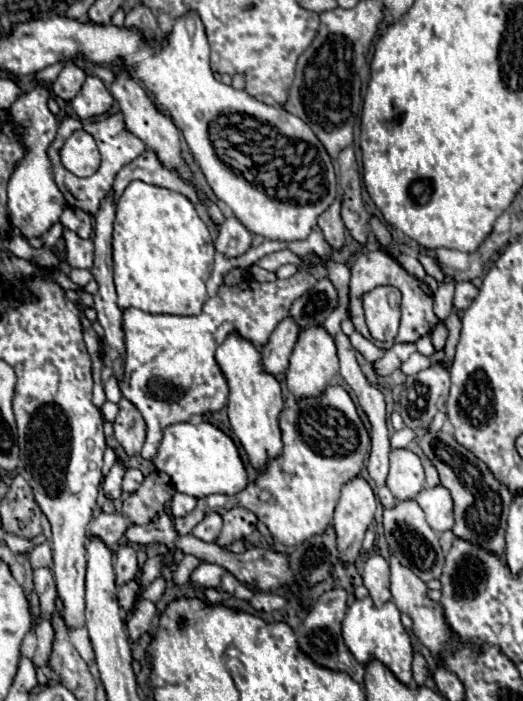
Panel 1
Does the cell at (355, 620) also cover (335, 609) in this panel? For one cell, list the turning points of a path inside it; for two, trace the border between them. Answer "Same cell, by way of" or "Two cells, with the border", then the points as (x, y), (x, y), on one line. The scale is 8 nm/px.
Two cells, with the border (349, 604), (341, 625), (342, 636), (354, 658), (360, 664), (365, 665)

